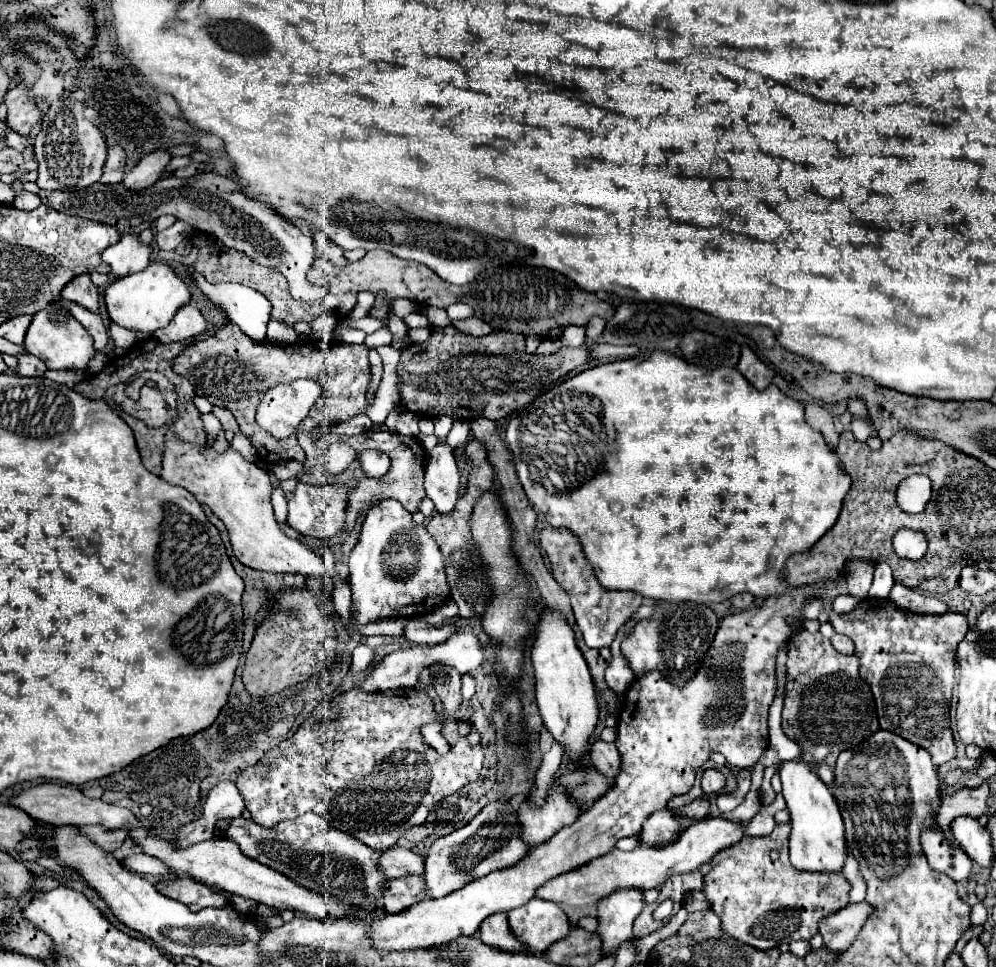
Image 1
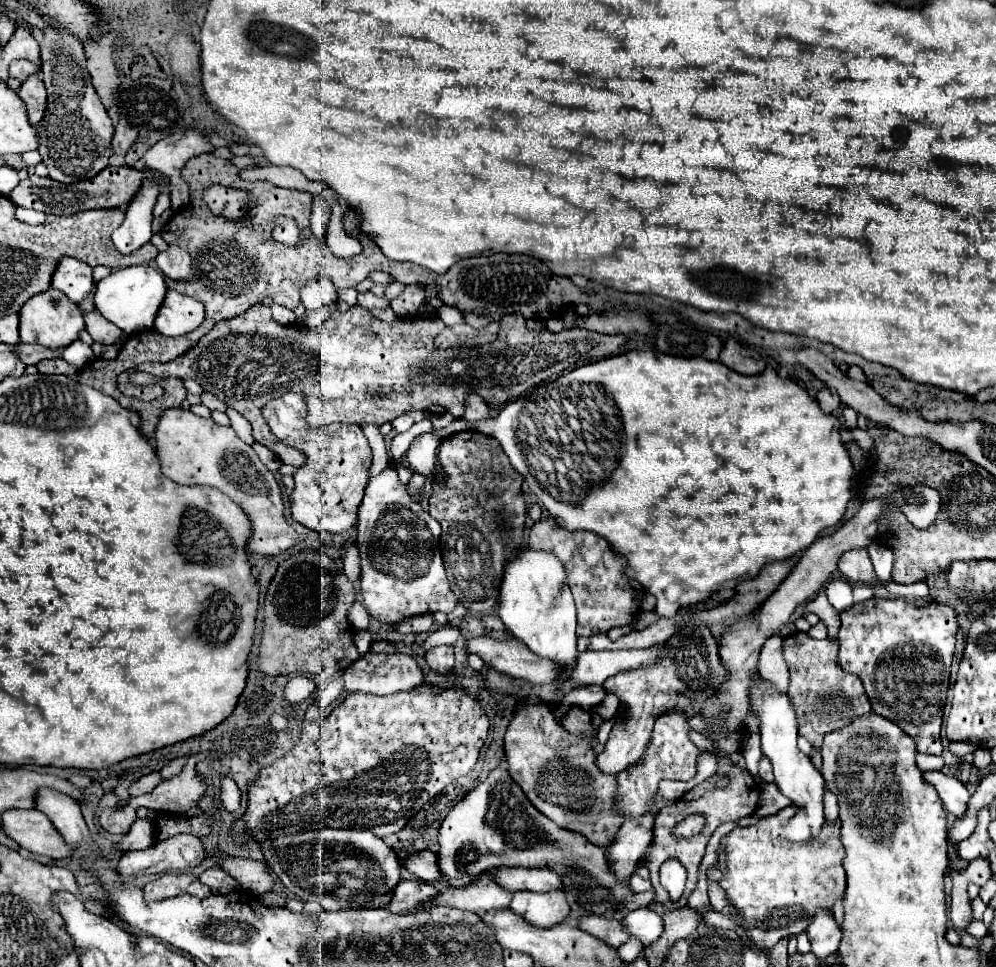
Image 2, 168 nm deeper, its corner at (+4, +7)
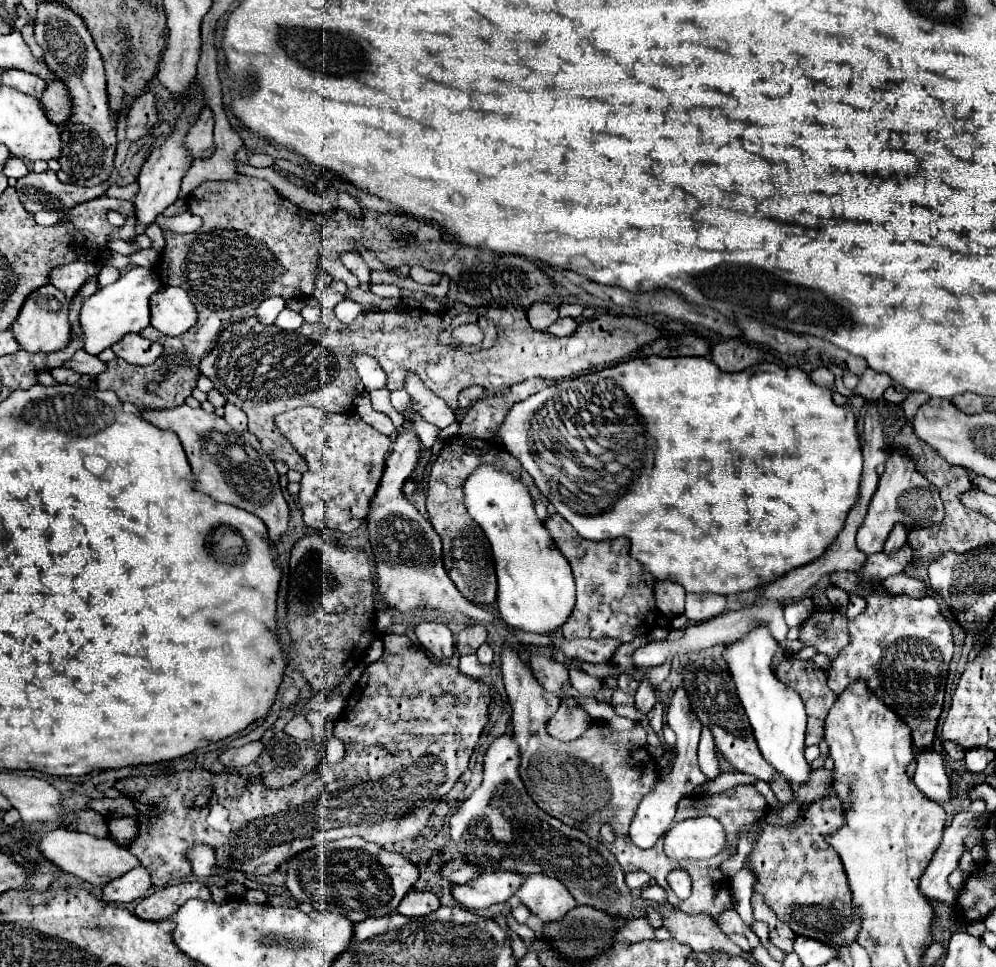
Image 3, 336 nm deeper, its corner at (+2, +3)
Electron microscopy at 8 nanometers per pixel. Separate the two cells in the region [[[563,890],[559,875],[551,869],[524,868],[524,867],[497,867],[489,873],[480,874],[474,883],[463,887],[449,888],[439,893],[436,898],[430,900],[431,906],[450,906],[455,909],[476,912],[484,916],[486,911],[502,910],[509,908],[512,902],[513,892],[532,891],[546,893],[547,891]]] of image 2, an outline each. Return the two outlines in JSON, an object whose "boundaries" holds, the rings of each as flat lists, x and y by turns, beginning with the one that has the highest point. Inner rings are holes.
{"boundaries":[[[497,867,489,871,494,883,510,892,563,890,559,875,551,869,524,867]],[[480,874,474,883,449,888,430,900,431,906,450,906,455,909,476,912,484,916,486,911,509,908,513,892,494,883,491,874]]]}

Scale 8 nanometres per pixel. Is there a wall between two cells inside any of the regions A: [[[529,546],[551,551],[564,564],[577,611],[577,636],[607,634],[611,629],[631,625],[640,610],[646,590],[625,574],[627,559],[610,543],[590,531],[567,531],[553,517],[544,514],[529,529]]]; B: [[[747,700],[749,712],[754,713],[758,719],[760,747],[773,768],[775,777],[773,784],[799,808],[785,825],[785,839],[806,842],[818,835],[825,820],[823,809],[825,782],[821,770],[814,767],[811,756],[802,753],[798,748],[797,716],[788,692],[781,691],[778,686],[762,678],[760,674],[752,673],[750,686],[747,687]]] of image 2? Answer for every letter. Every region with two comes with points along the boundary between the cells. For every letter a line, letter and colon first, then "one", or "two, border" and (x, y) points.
A: one
B: one

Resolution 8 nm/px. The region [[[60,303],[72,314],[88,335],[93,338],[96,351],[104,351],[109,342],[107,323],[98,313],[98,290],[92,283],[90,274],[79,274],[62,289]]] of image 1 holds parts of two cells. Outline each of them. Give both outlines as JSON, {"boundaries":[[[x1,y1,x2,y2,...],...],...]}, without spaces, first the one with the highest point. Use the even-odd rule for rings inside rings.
{"boundaries":[[[79,274,77,278,70,280,62,289,61,299,84,306,90,312,98,312,101,304,101,301,98,302,98,290,92,283,90,274]],[[60,299,60,303,62,303,62,306,72,314,74,319,88,331,88,335,93,338,95,350,104,351,109,342,106,321,103,320,98,313,95,314,94,312,90,312,90,310,84,308,84,306,69,302,69,300]]]}

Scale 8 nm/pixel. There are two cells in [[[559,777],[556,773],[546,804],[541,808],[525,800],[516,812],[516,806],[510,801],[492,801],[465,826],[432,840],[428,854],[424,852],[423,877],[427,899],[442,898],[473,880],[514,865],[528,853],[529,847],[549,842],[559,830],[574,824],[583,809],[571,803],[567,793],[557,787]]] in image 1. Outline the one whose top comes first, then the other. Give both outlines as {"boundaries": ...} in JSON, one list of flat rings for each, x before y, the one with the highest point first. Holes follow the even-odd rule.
{"boundaries":[[[556,773,544,806,534,807,527,800,519,806,517,817,518,822,521,822,521,840,526,846,539,846,549,842,559,830,574,824,583,812,581,807,569,801,567,793,557,787,559,777]],[[492,801,468,824,452,834,432,840,428,854,424,852,425,895,436,900,466,886,469,882,512,866,528,853,529,846,521,840,521,822,516,806,510,801]]]}

